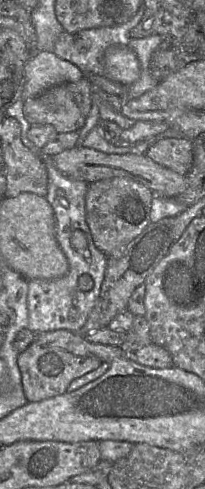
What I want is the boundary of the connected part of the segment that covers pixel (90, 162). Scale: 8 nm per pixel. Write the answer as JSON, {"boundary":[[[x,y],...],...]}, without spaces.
{"boundary":[[[75,146],[52,156],[55,167],[66,177],[87,183],[115,177],[130,178],[148,187],[156,196],[176,198],[186,188],[186,176],[154,162],[143,153],[106,154],[101,151]]]}

